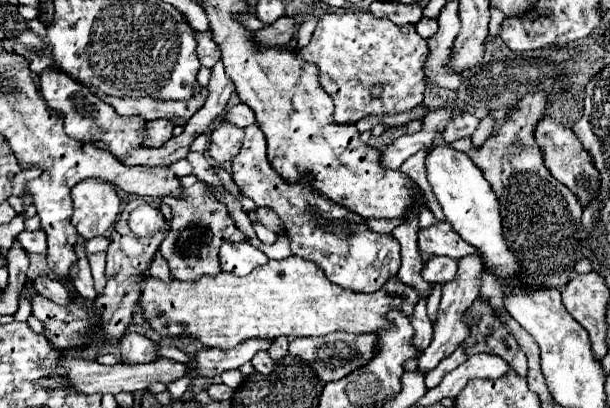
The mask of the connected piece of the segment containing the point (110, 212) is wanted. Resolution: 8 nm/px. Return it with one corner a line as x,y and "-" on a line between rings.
86,179
72,191
74,213
72,223
84,239
104,235
116,221
120,197
112,183
102,179

